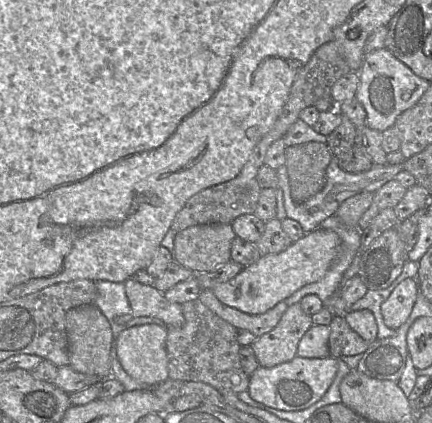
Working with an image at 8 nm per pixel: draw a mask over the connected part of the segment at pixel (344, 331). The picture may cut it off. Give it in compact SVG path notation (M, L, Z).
M334 315L329 328L329 352L335 358L362 355L369 347L369 343L352 330L344 316Z

